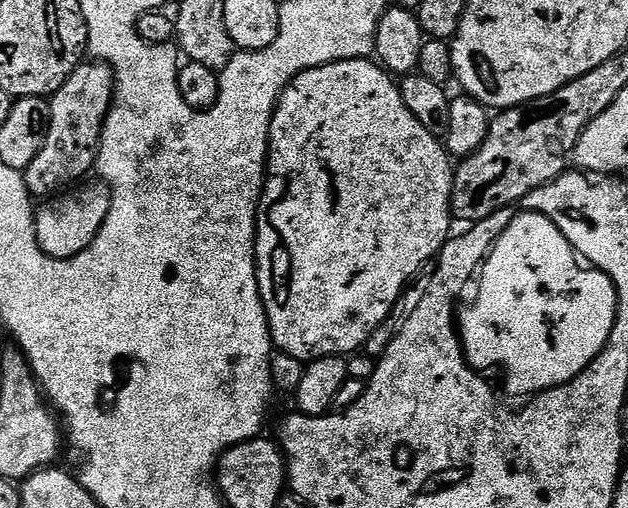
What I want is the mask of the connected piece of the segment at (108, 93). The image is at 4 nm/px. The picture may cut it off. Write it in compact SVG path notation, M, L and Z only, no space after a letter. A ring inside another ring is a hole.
M82 63L69 76L67 83L63 83L63 87L53 94L49 101L51 119L43 151L35 155L35 163L31 163L31 167L23 170L30 198L52 198L57 193L56 189L64 190L85 179L80 177L94 172L101 146L101 132L113 107L114 88L113 70L108 65Z

